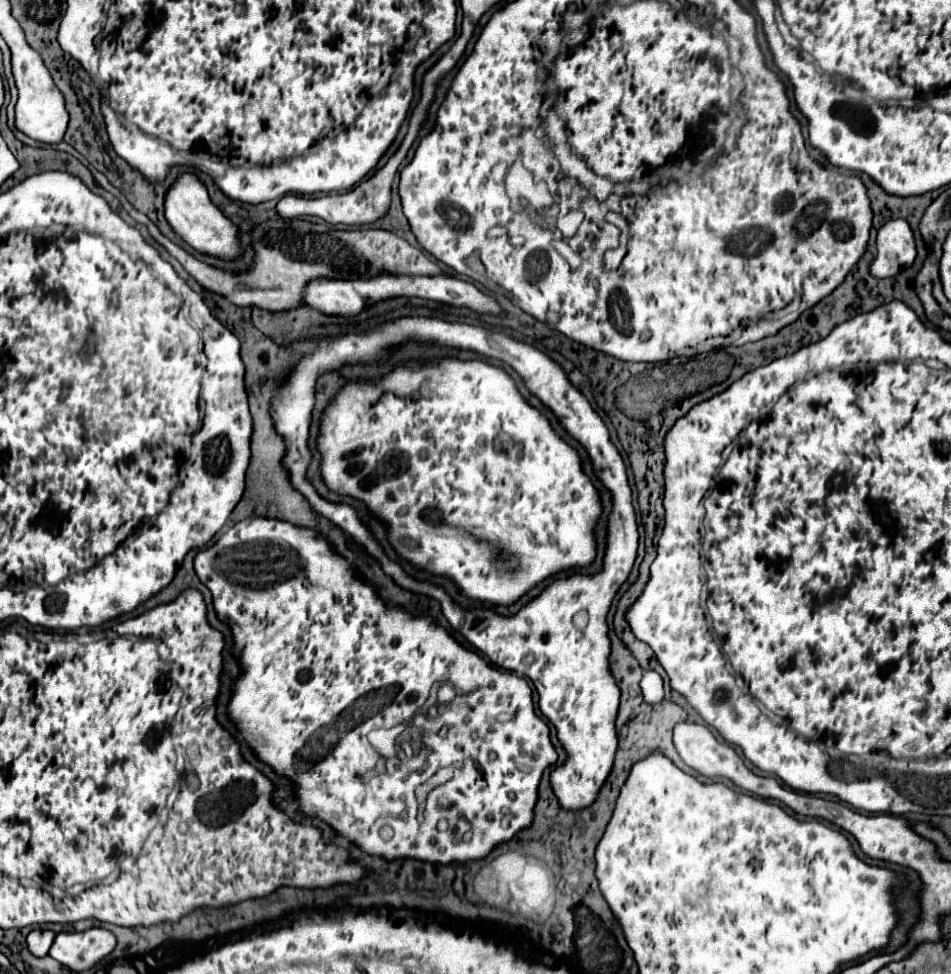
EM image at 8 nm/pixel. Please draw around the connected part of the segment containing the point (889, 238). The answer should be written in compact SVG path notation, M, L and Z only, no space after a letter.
M904 219L888 221L878 229L876 255L870 263L870 275L888 279L908 269L916 259L916 245L910 225Z

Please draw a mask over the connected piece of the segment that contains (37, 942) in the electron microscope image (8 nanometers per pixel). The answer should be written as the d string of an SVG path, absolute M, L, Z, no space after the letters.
M30 931L30 935L28 935L30 953L36 957L46 957L52 947L54 937L56 937L54 931Z

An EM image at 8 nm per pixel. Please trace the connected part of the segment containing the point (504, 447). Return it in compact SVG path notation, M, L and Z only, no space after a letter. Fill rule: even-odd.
M440 359L426 367L400 365L378 385L350 383L336 395L334 403L326 409L322 417L318 449L322 453L322 477L332 491L362 499L372 513L376 513L382 521L388 523L390 527L388 541L398 555L402 555L412 565L424 571L452 577L458 583L458 587L464 591L464 595L468 595L470 599L478 599L482 603L494 603L494 605L512 605L518 597L522 597L528 589L532 589L548 575L560 569L586 567L596 557L596 541L592 527L602 511L598 491L594 489L590 479L582 473L576 449L572 449L566 441L562 441L554 433L546 417L522 399L512 377L506 375L500 367L488 365L484 361L462 363L456 359Z

